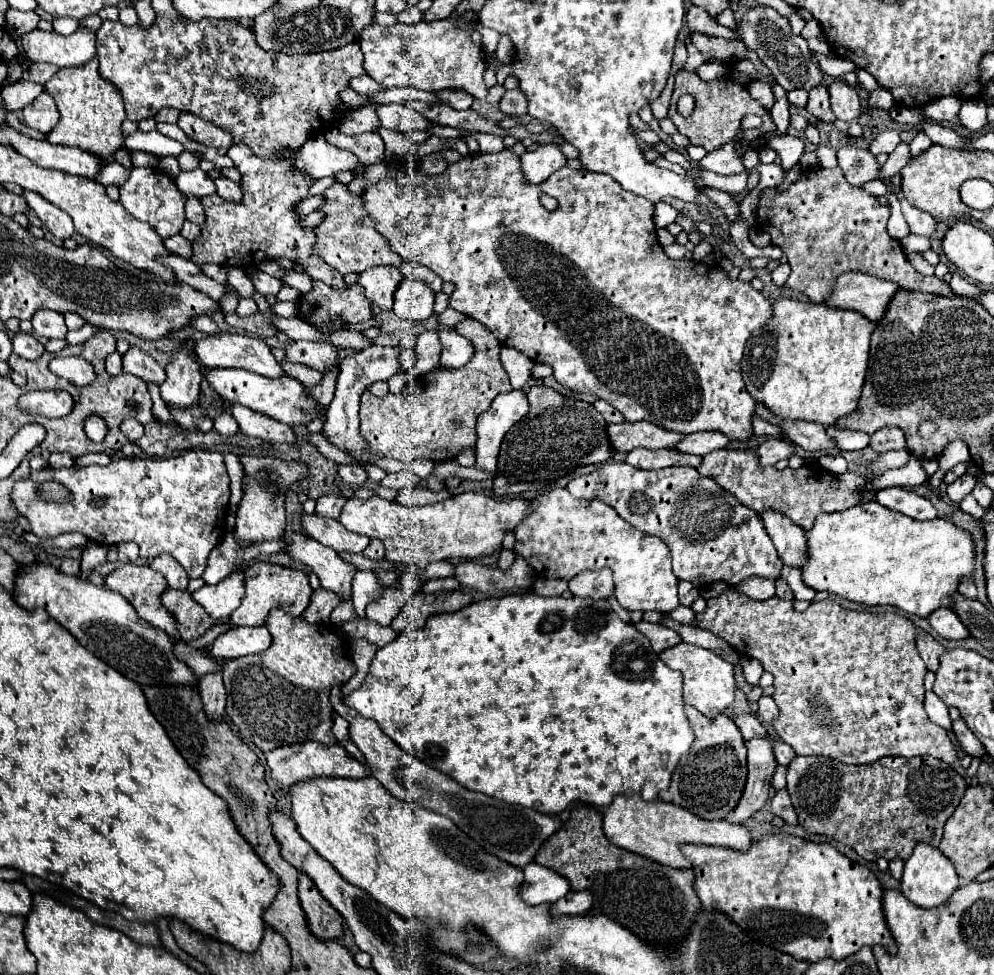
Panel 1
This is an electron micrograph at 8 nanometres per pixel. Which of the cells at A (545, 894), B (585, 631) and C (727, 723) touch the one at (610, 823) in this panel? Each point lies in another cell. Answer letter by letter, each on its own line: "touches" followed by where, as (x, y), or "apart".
A: apart
B: touches (631, 793)
C: touches (689, 810)

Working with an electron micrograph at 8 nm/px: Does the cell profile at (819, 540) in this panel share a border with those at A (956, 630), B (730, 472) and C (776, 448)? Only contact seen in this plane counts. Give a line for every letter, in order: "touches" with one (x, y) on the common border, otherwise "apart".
A: touches (936, 609)
B: touches (837, 510)
C: apart

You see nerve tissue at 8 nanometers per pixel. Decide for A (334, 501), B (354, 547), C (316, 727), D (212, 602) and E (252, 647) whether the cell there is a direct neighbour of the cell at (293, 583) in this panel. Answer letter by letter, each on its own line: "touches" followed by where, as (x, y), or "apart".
A: apart
B: apart
C: touches (284, 610)
D: touches (242, 595)
E: touches (249, 625)

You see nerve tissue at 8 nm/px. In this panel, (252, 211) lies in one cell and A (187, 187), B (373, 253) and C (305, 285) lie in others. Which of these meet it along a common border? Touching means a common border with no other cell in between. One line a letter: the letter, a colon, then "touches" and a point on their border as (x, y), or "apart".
A: touches (207, 195)
B: touches (322, 257)
C: touches (308, 275)

